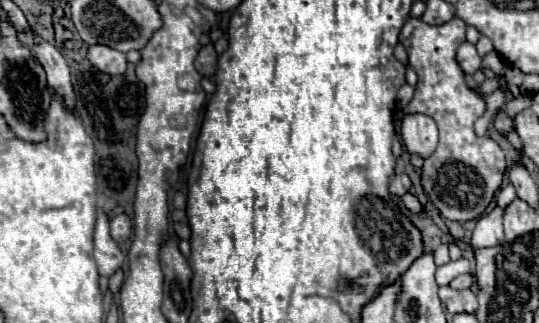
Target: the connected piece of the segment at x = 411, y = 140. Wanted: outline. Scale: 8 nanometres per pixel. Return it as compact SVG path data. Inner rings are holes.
M406 115L400 125L400 135L406 151L410 155L420 155L422 159L428 159L438 143L436 123L428 115Z

